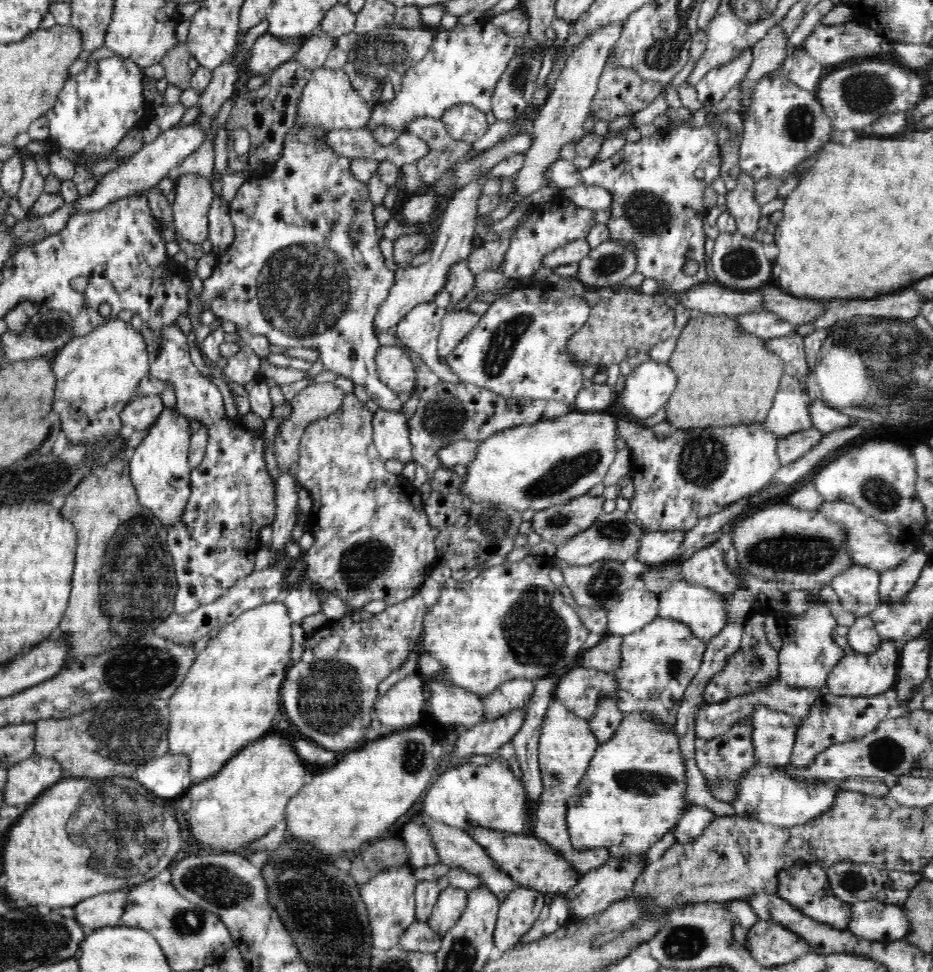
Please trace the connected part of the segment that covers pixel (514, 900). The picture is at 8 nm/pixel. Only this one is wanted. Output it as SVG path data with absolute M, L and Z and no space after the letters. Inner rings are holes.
M516 886L501 902L494 930L494 945L499 951L515 948L533 928L546 906L545 893L529 886Z

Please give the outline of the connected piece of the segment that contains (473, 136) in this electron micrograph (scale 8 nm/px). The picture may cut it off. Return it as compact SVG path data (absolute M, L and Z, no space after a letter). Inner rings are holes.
M469 104L450 107L445 110L440 120L450 137L467 143L476 142L486 134L489 127L486 113Z

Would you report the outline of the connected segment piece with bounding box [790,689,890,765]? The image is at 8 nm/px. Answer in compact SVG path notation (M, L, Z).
M823 689L819 692L814 703L808 717L802 718L798 722L798 730L796 730L796 738L794 738L790 757L790 763L794 765L811 763L811 760L818 756L823 749L834 744L861 739L874 731L879 722L886 719L888 712L890 712L890 706L884 693L851 698L851 696L832 695Z

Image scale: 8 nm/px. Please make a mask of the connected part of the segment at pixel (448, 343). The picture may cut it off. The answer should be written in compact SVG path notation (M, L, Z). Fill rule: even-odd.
M462 310L446 313L441 322L441 329L437 338L439 355L444 358L452 352L462 339L478 324L481 315Z

